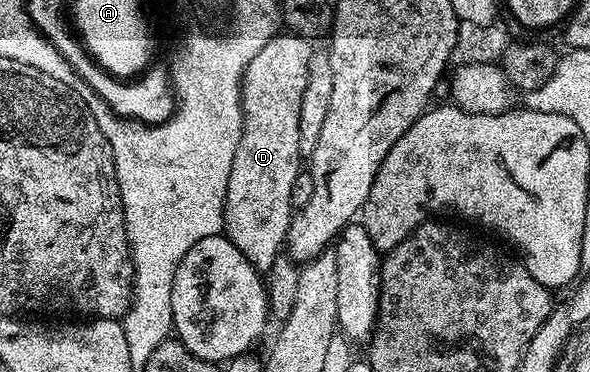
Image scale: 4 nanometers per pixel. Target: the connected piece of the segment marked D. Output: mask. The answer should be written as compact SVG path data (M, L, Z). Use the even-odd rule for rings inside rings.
M279 34L267 42L264 50L248 62L242 75L242 141L236 146L236 158L232 158L232 174L228 174L224 234L248 258L259 274L265 274L272 262L283 251L286 231L290 225L292 209L292 182L300 171L300 98L304 98L304 86L308 82L308 62L314 48L303 36Z

